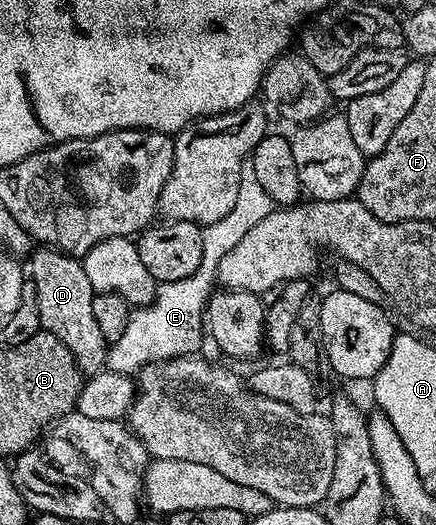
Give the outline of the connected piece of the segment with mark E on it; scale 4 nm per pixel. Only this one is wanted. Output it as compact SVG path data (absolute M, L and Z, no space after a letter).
M248 157L242 163L240 189L233 210L229 210L225 218L203 228L203 257L199 269L189 278L159 284L150 305L136 307L128 315L125 334L121 334L121 338L113 341L107 349L107 368L112 372L135 374L146 364L196 355L205 335L207 302L213 292L211 283L214 285L217 280L215 271L221 258L225 258L225 254L229 254L229 250L233 250L233 246L237 246L237 242L241 242L241 238L245 238L245 234L249 234L249 230L253 230L253 226L257 226L257 222L272 210L269 194L259 185L253 160Z

